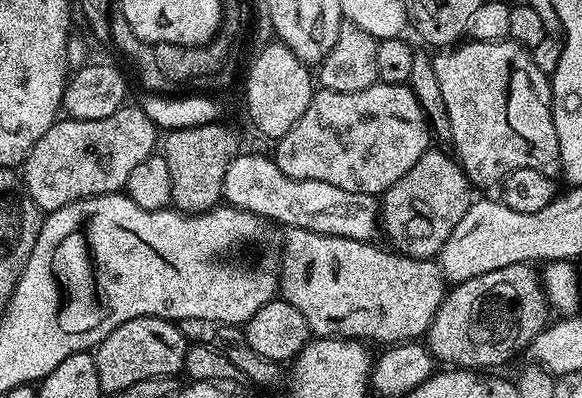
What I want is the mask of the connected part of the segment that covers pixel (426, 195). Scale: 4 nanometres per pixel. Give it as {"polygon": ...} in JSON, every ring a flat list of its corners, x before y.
{"polygon":[[428,150,424,156,417,158,413,170,397,178,397,182,393,182,393,186,389,186,389,190,381,196,381,224,387,227,387,236,396,248,394,251,400,257,410,258,415,262,424,262,430,256,438,257,449,234,457,230,457,222,465,218,469,203,467,188,469,189,469,181,454,159,449,160,443,153,435,150]]}

